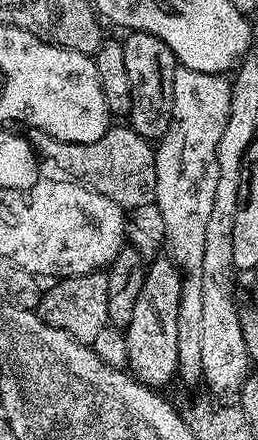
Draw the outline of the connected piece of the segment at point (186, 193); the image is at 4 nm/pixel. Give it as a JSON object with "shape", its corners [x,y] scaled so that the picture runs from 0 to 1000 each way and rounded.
{"shape":[[[686,150],[678,157],[678,211],[663,239],[663,284],[647,302],[605,327],[601,357],[601,473],[624,486],[624,507],[640,514],[632,561],[651,586],[702,609],[709,666],[694,675],[694,830],[686,850],[698,868],[783,868],[783,714],[787,714],[787,548],[802,539],[802,500],[818,486],[818,466],[833,466],[833,420],[849,420],[849,311],[880,293],[880,266],[895,248],[903,202],[872,170],[771,166],[756,157]]]}

